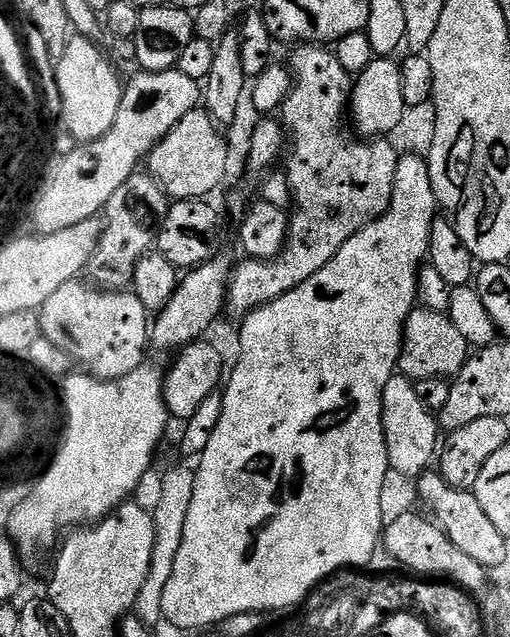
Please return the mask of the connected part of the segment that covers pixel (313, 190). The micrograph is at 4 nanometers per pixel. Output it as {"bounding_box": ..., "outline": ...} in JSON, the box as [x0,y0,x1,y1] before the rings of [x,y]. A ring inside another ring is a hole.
{"bounding_box":[224,44,399,319],"outline":[[[298,44],[292,51],[293,58],[287,61],[287,65],[295,78],[295,84],[279,110],[279,120],[287,138],[283,172],[292,193],[289,234],[278,257],[266,261],[241,259],[238,265],[232,266],[224,312],[236,319],[244,319],[252,309],[263,307],[287,295],[287,291],[307,283],[315,271],[323,271],[323,267],[335,259],[339,247],[343,247],[351,235],[363,231],[363,227],[387,212],[391,195],[395,191],[395,167],[399,150],[389,142],[392,140],[362,139],[347,128],[347,110],[351,105],[354,78],[345,70],[343,63],[339,63],[336,52],[324,44]]]}

